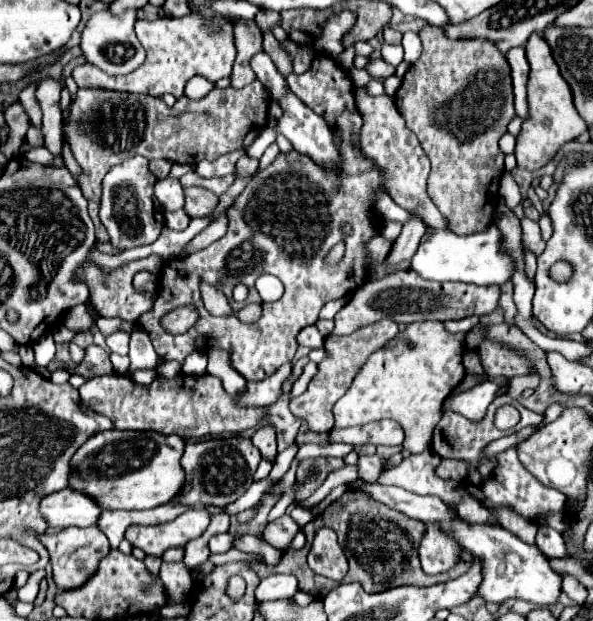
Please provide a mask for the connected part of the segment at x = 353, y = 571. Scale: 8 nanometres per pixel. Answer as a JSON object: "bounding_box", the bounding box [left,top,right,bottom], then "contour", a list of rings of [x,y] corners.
{"bounding_box":[332,503,472,593],"contour":[[[350,503],[332,505],[332,527],[338,533],[338,543],[342,545],[350,565],[344,577],[344,583],[358,581],[364,587],[364,591],[376,593],[376,591],[386,591],[388,587],[400,587],[400,585],[436,585],[436,583],[452,581],[458,575],[464,575],[472,567],[472,555],[468,551],[462,551],[460,561],[448,573],[424,575],[418,559],[418,545],[426,531],[424,523],[416,519],[408,519],[404,513],[388,509],[380,503],[378,507],[374,505],[370,507],[368,503],[368,509],[366,509],[366,503],[364,503],[362,507],[354,507],[354,511],[350,509],[352,509]]]}

